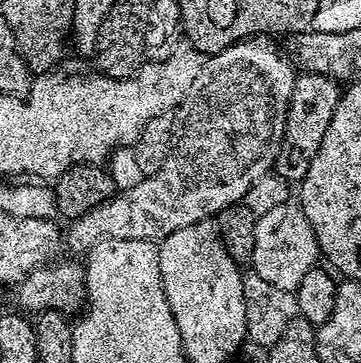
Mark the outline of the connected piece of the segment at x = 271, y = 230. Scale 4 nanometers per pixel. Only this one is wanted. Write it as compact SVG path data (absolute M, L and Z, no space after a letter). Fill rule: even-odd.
M291 201L269 206L259 217L252 224L251 269L262 276L262 280L270 280L270 284L278 288L295 291L302 276L310 272L317 265L316 258L321 257L314 232L299 205Z

